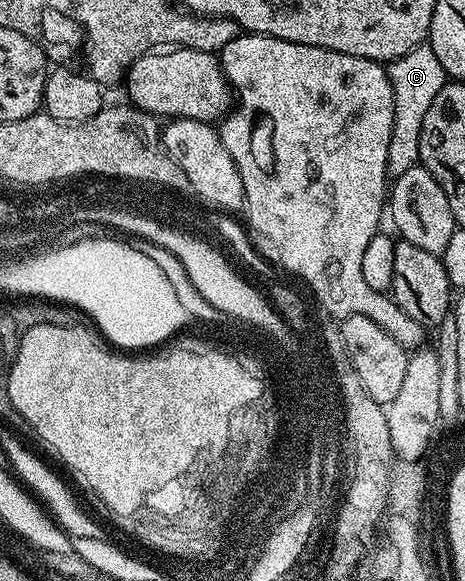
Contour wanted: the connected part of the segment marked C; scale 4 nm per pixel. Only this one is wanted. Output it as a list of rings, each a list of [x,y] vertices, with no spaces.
[[[421,46],[402,54],[402,58],[391,61],[387,69],[394,90],[394,130],[388,147],[388,174],[395,178],[420,164],[422,122],[430,111],[430,102],[434,102],[434,94],[438,94],[446,83],[446,73],[431,46]]]

